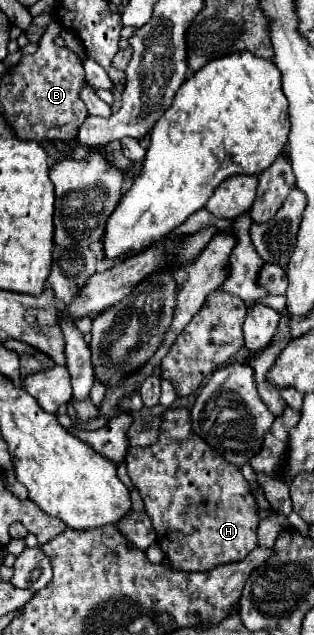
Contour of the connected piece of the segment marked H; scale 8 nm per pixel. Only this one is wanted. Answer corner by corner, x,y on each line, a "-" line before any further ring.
168,409
162,415
162,431
156,445
150,447
130,447
126,455
128,475
140,497
144,501
146,513
156,531
156,543
168,561
170,569
186,571
204,571
214,565
244,561
248,553
258,545
256,527
258,527
258,503
250,491
248,481
236,465
220,461
220,455
204,443
190,429
190,411
188,409

